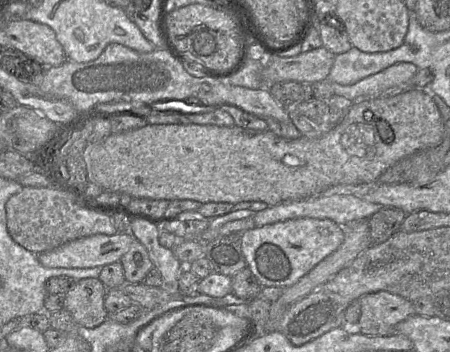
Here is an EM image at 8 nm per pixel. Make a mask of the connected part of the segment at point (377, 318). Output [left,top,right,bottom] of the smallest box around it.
[357,291,416,336]

